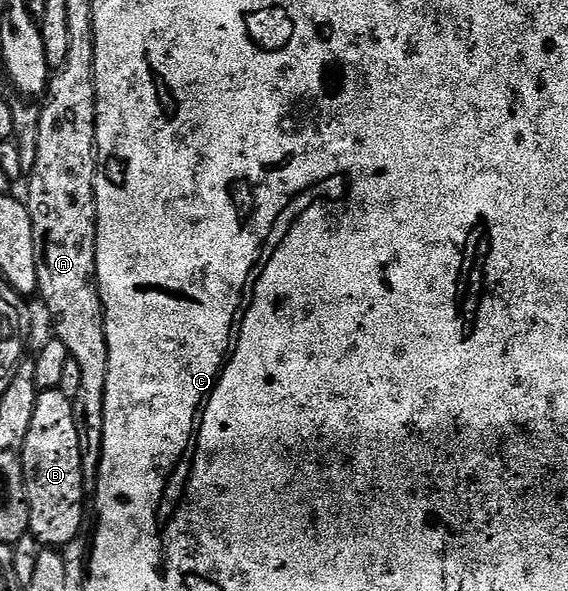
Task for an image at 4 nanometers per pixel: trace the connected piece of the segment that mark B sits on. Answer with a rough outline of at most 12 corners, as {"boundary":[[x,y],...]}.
{"boundary":[[42,391],[25,436],[30,533],[64,548],[83,526],[75,404]]}

